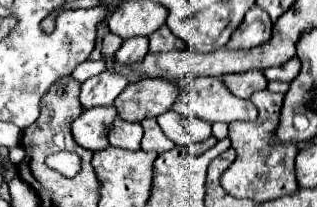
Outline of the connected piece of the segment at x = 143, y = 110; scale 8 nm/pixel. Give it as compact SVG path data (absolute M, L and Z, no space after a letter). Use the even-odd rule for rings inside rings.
M142 79L130 83L120 97L116 97L114 107L124 121L142 121L148 117L158 117L172 107L178 97L178 87L164 79Z

